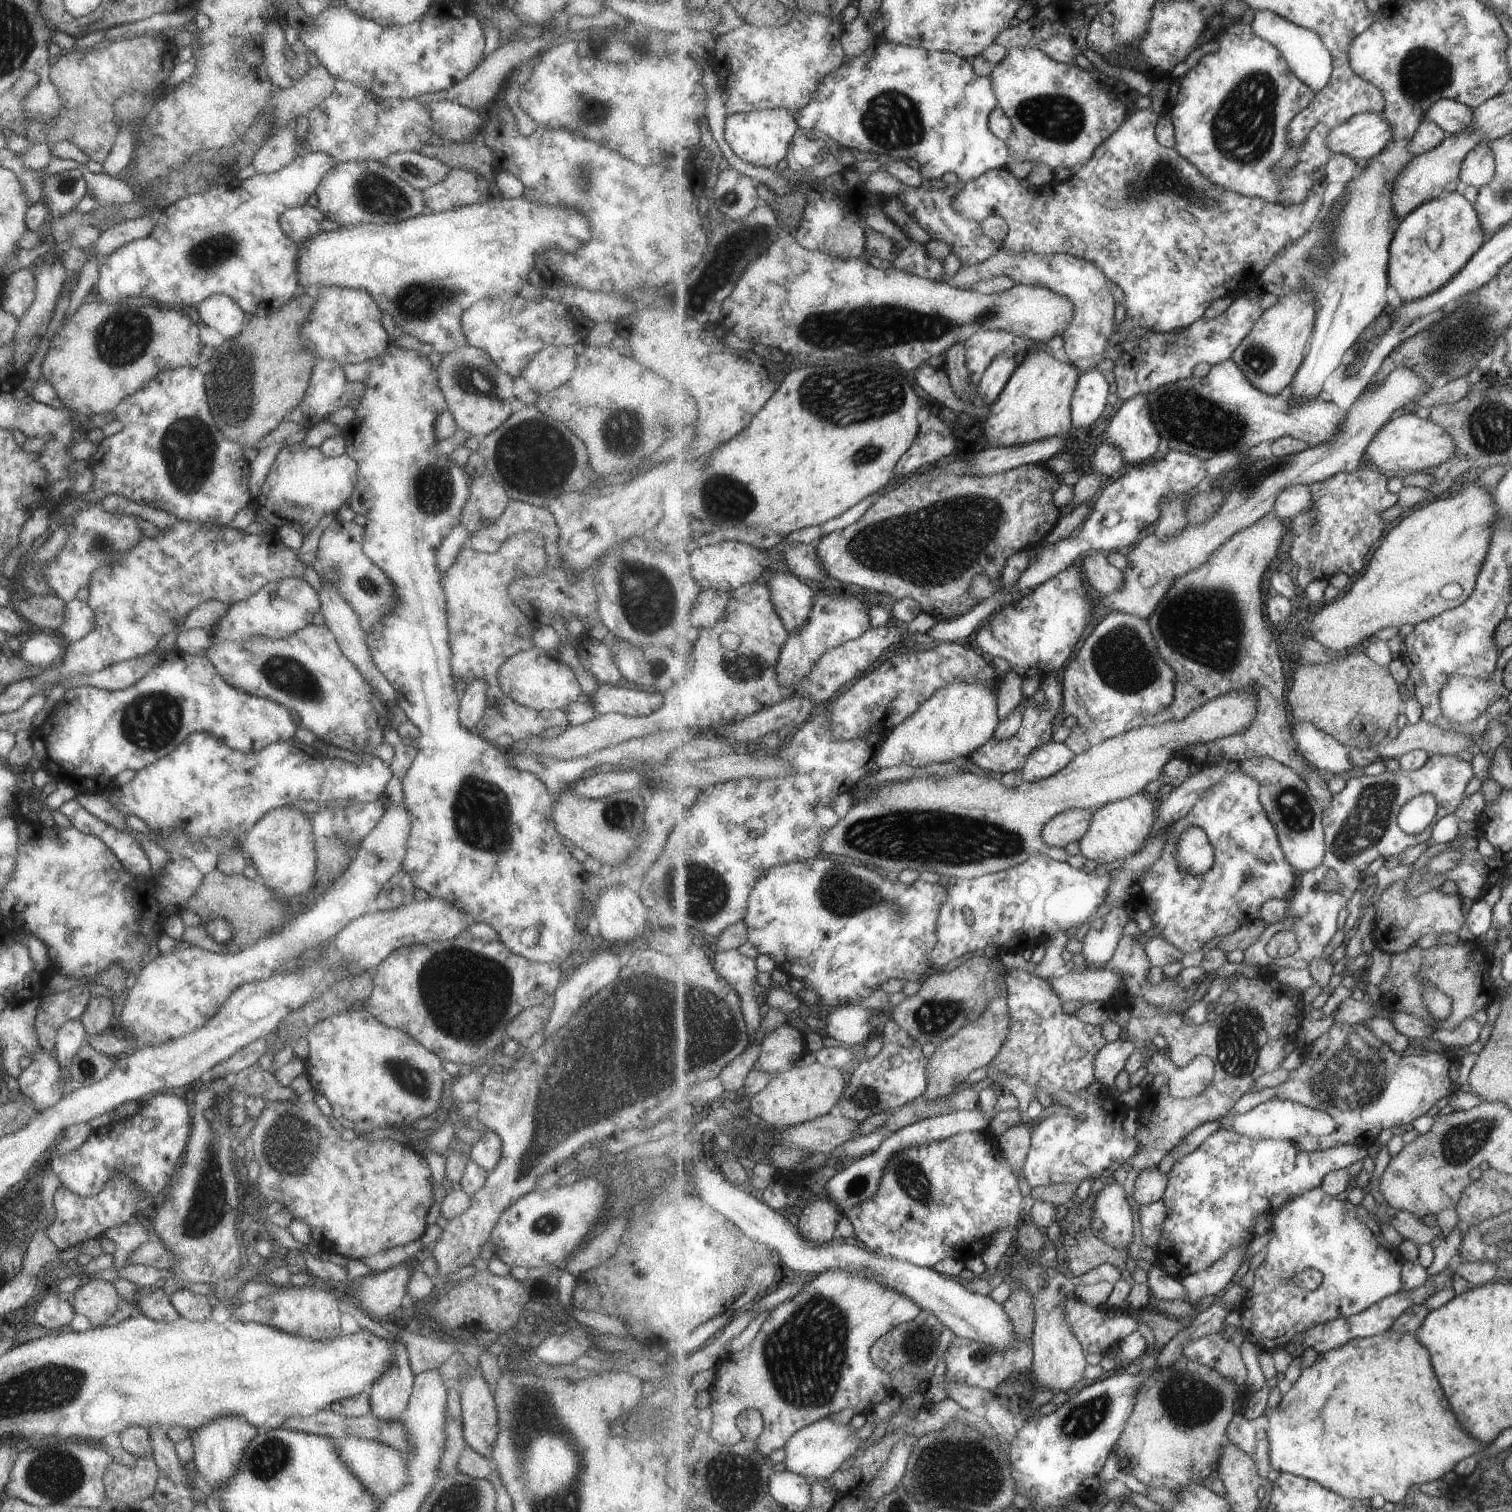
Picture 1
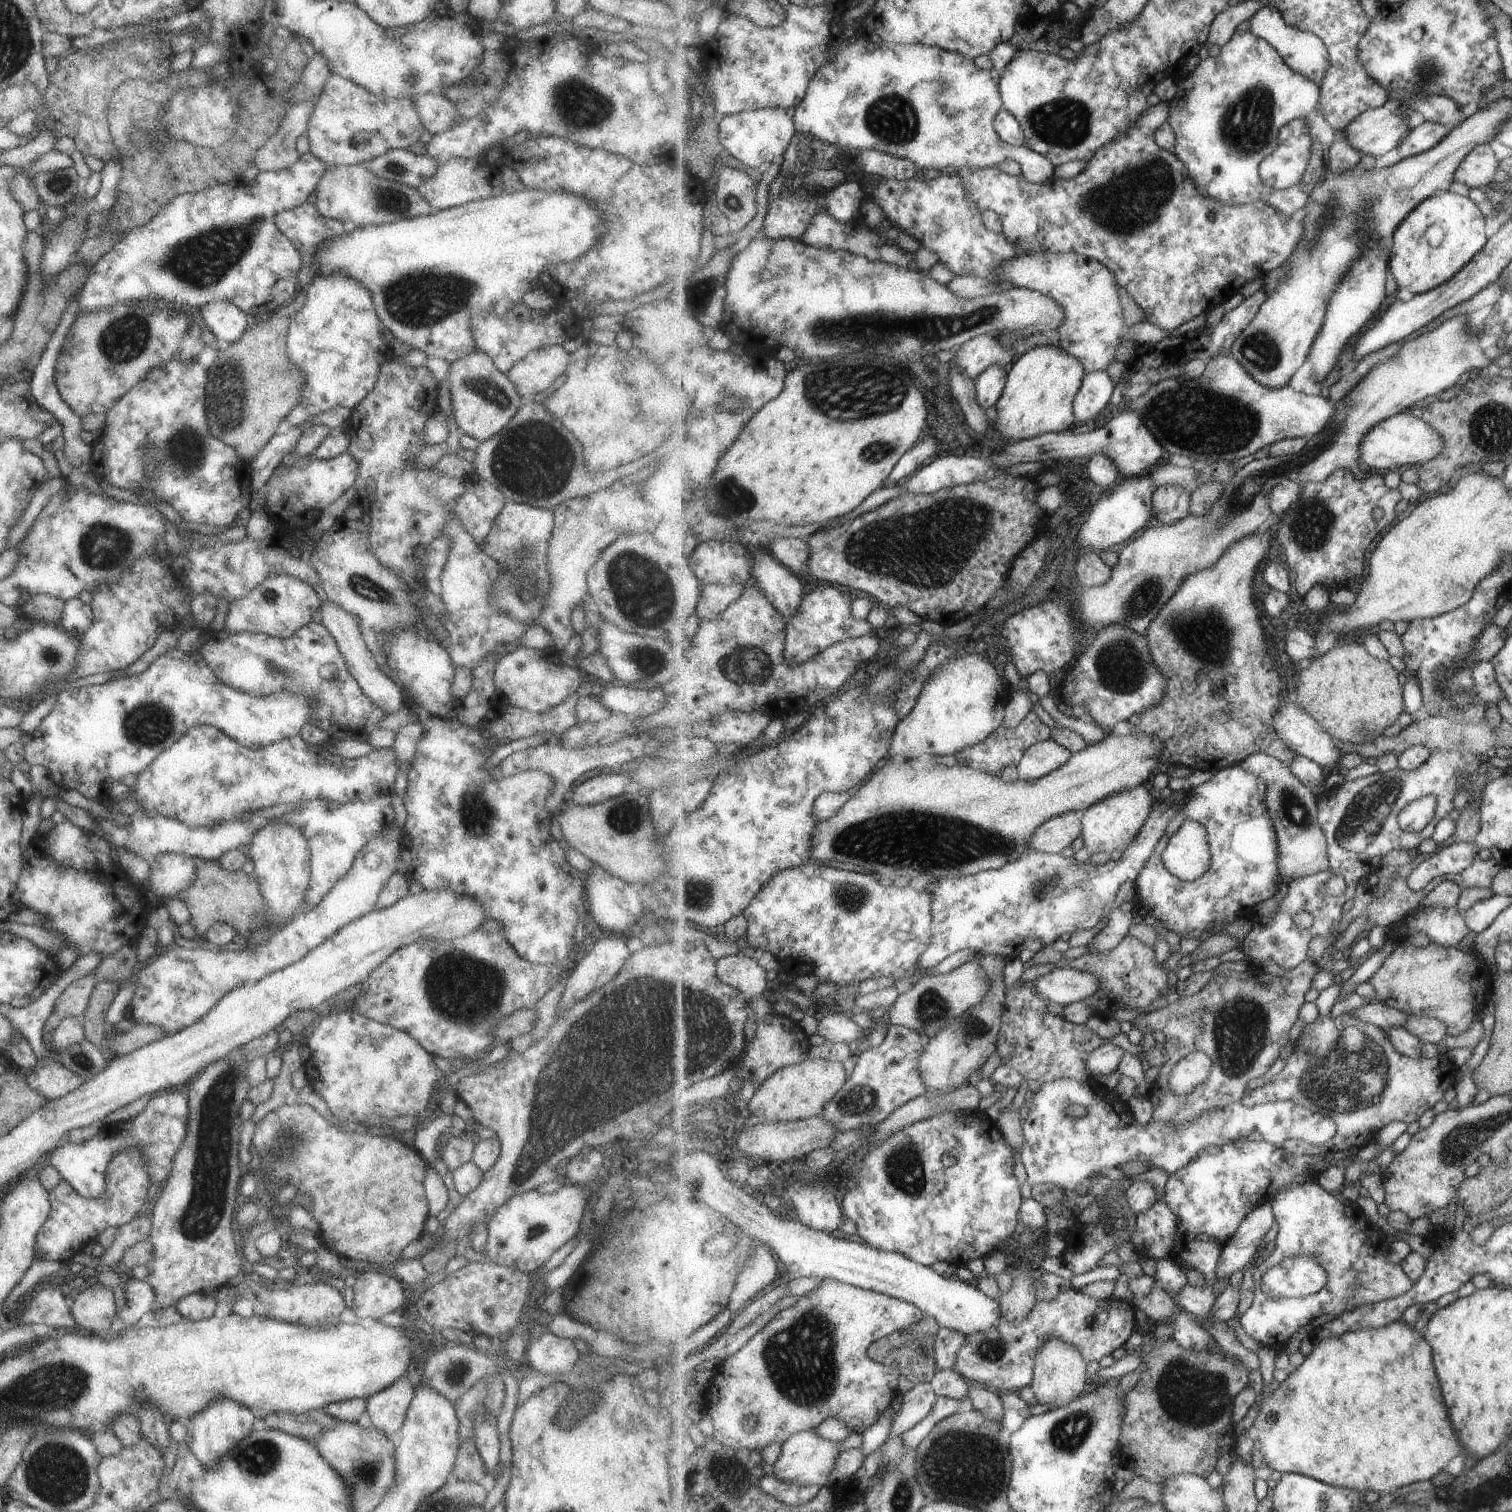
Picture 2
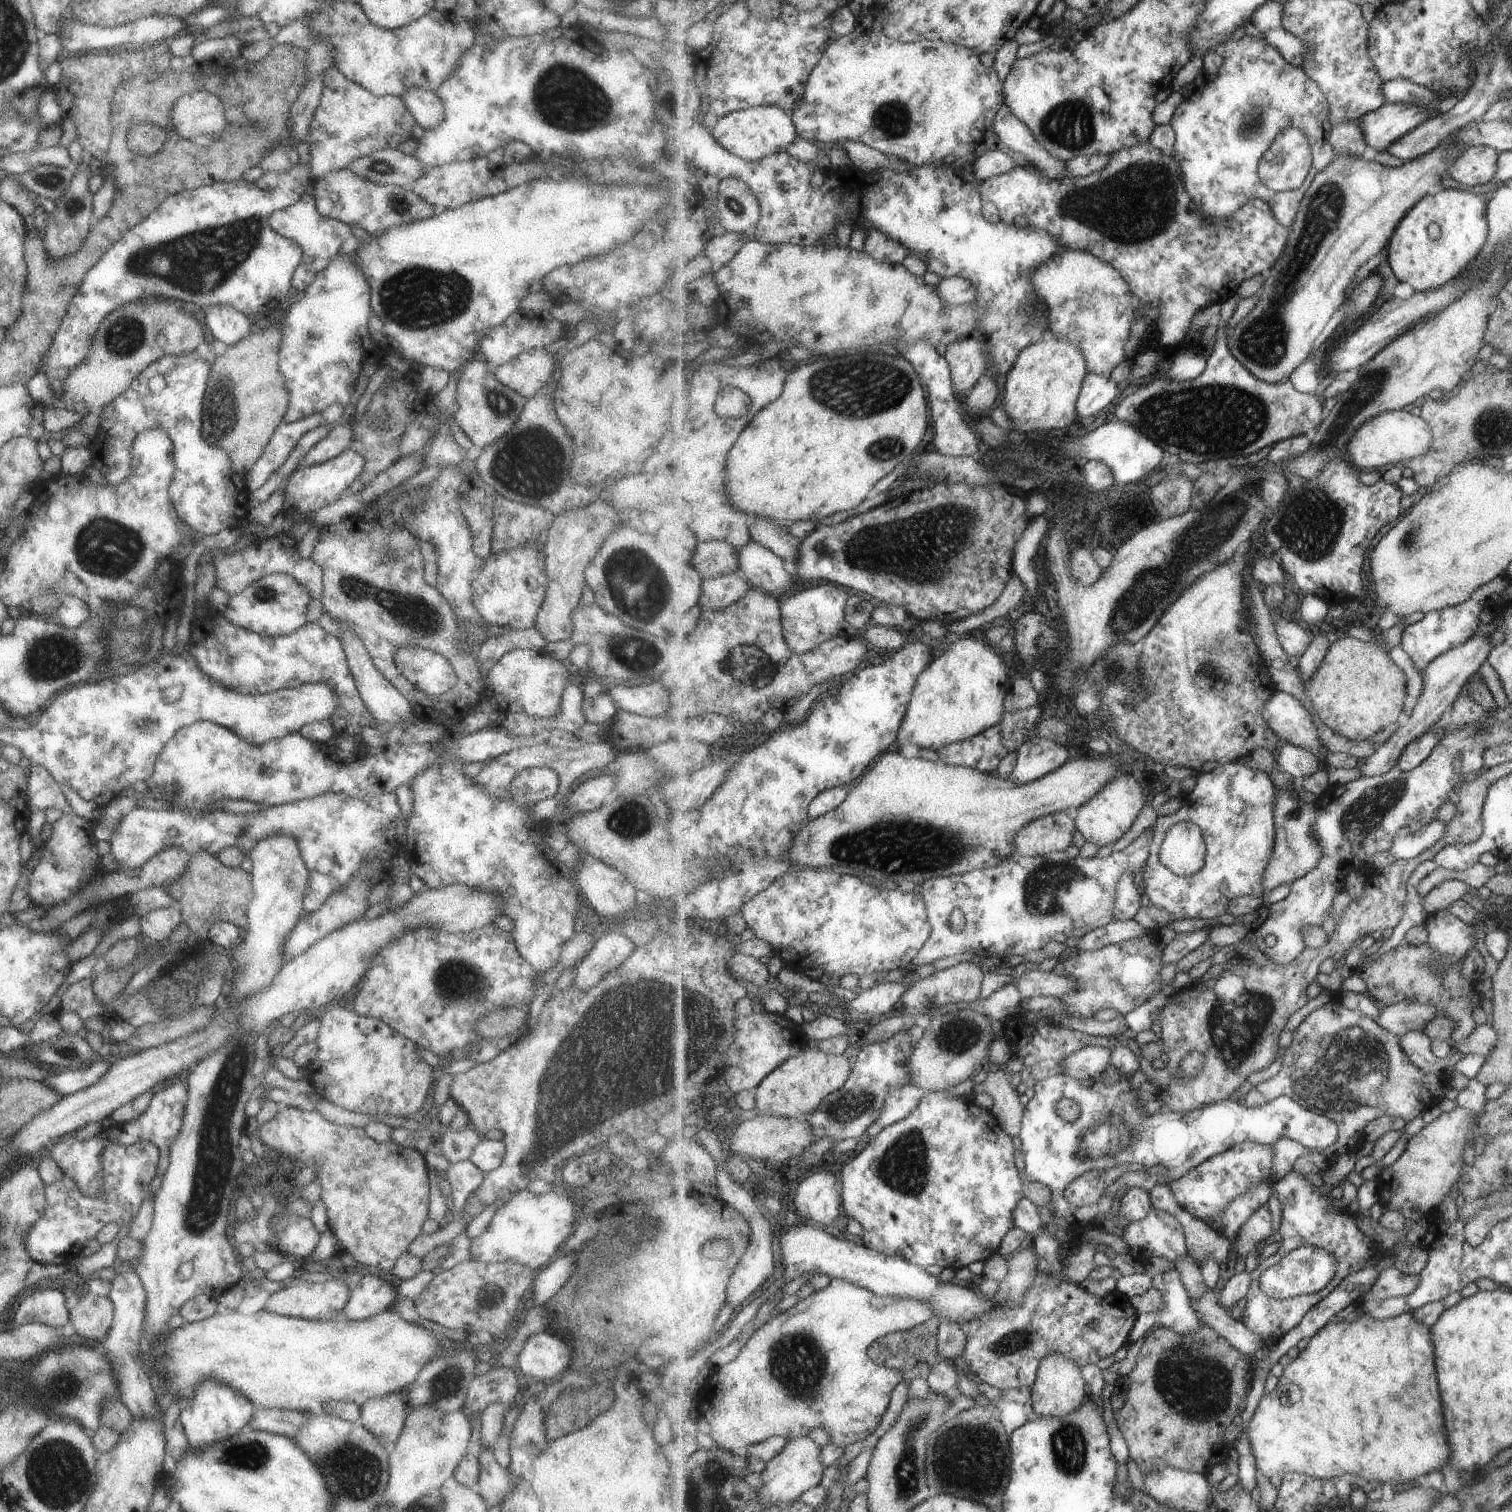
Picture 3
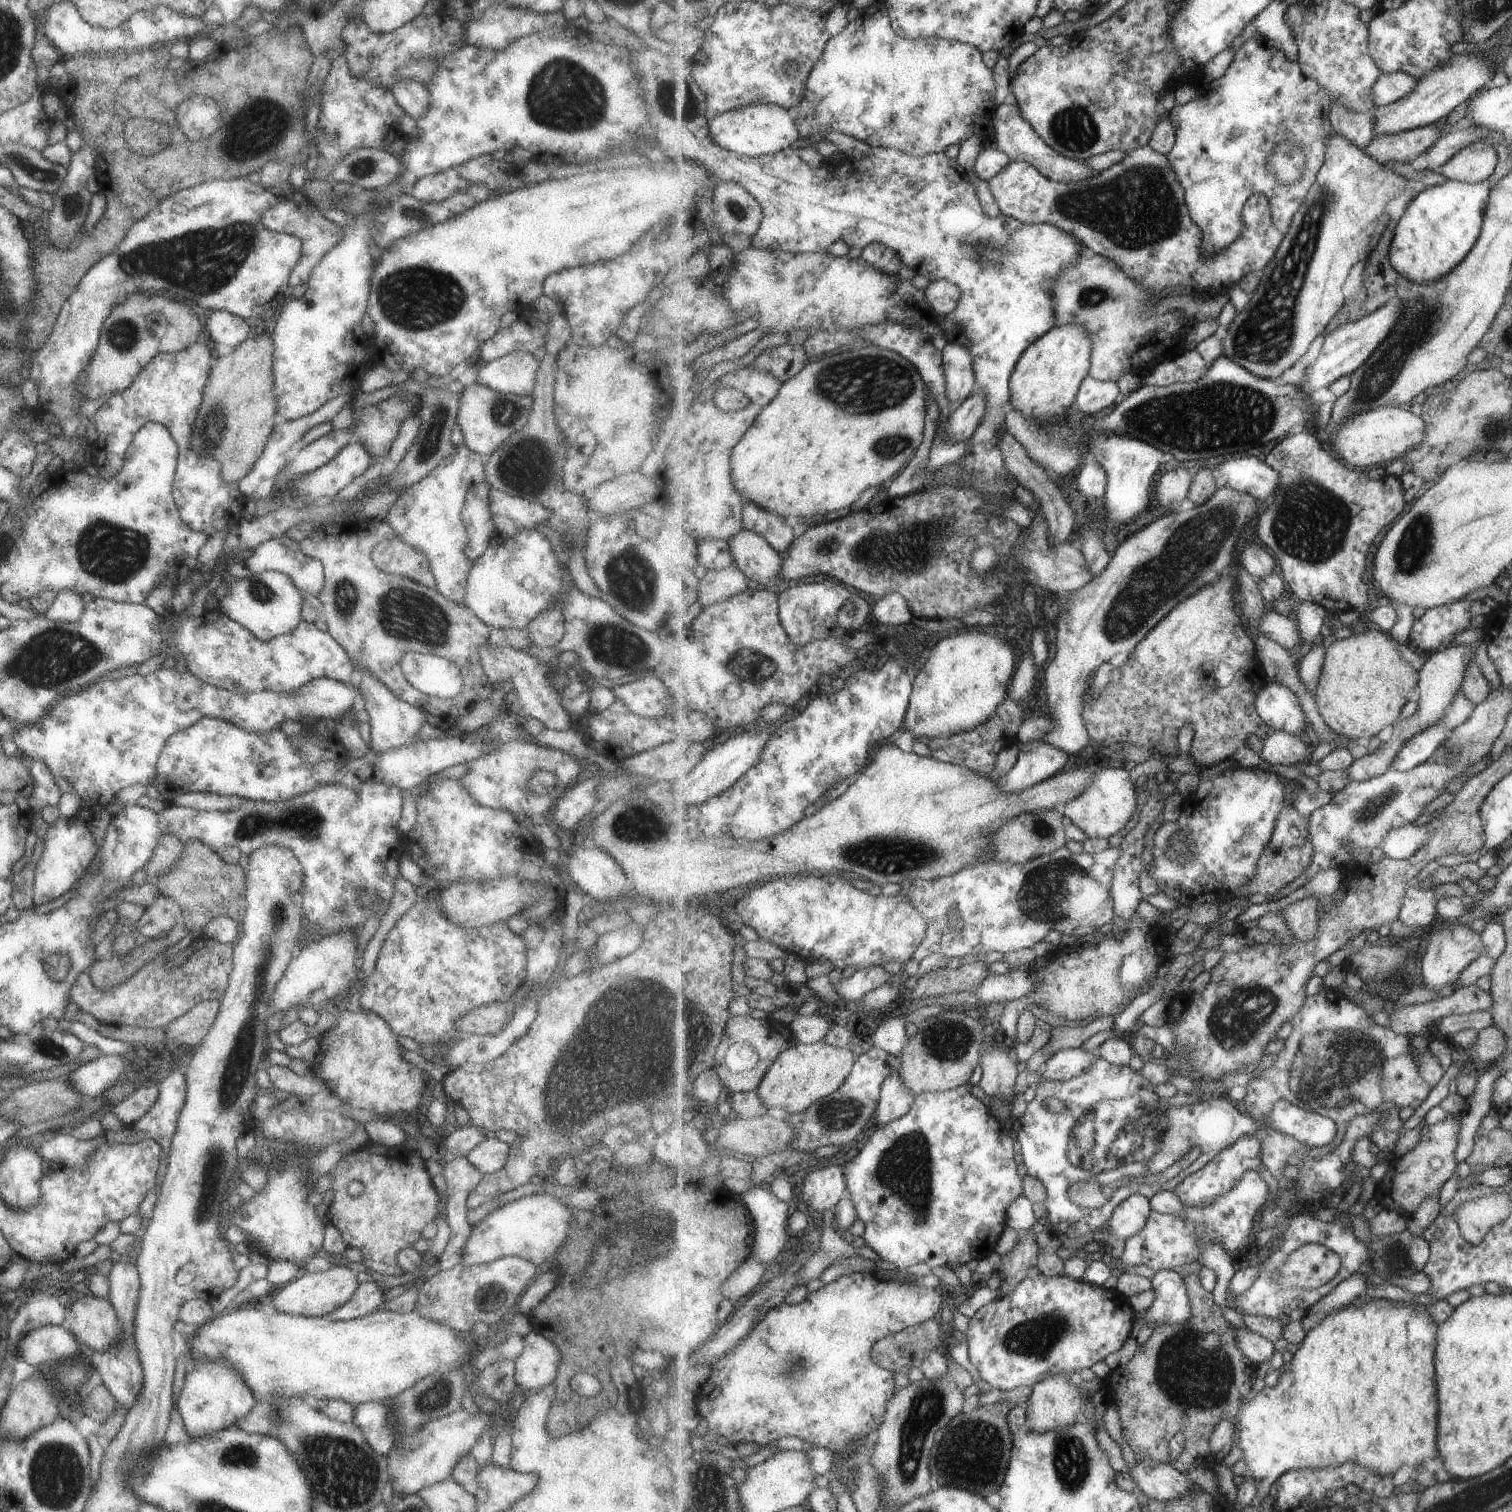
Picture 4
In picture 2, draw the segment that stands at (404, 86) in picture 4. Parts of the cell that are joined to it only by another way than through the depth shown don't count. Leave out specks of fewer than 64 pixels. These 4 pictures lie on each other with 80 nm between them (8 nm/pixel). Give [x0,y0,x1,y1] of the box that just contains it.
[411,93,458,135]

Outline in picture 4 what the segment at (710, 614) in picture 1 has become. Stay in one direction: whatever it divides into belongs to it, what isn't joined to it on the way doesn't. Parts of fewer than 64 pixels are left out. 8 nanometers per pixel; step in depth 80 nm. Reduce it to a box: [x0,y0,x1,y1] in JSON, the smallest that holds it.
[697,566,752,609]

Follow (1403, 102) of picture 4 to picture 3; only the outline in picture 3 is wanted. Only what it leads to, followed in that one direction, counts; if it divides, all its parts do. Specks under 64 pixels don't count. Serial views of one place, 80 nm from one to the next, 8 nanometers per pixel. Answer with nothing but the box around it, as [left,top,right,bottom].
[1360,93,1459,153]

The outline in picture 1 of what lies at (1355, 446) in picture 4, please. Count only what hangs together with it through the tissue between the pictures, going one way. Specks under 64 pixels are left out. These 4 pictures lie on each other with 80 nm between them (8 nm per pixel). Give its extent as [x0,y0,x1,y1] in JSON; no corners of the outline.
[1366,410,1457,474]

